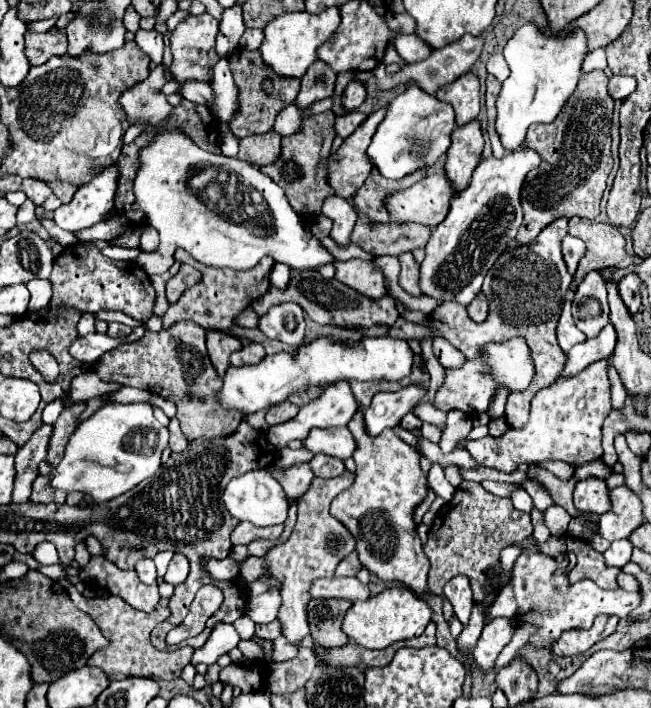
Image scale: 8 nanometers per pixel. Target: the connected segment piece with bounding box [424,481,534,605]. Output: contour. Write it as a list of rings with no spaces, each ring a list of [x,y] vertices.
[[[462,481],[454,497],[438,511],[428,543],[424,547],[426,557],[430,559],[428,587],[433,594],[441,595],[443,588],[458,573],[468,575],[474,591],[474,601],[482,603],[488,595],[490,605],[496,601],[500,591],[500,579],[504,575],[500,563],[500,551],[514,543],[514,535],[532,535],[532,521],[528,513],[514,509],[510,499],[488,493],[480,483]]]

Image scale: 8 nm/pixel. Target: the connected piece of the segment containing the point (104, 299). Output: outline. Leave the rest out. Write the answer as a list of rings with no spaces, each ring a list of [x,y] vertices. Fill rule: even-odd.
[[[68,245],[62,249],[62,253],[56,257],[52,275],[52,299],[50,305],[70,305],[80,311],[122,311],[130,315],[136,321],[148,321],[154,313],[154,287],[142,267],[138,267],[134,261],[112,261],[94,245]]]

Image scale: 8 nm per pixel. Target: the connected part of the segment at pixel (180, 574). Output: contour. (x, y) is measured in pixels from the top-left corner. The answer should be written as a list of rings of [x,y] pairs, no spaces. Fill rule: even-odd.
[[[174,555],[170,565],[168,565],[168,571],[164,575],[164,581],[172,583],[172,585],[180,585],[184,579],[188,577],[188,559],[184,555]]]

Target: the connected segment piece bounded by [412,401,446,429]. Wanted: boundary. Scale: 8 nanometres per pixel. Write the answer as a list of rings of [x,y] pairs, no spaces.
[[[422,401],[422,403],[418,403],[416,407],[414,407],[414,411],[412,411],[420,421],[428,421],[428,423],[432,423],[432,425],[436,425],[436,427],[444,427],[444,423],[446,423],[446,413],[442,413],[440,409],[436,409],[434,405],[430,405],[428,401]]]

